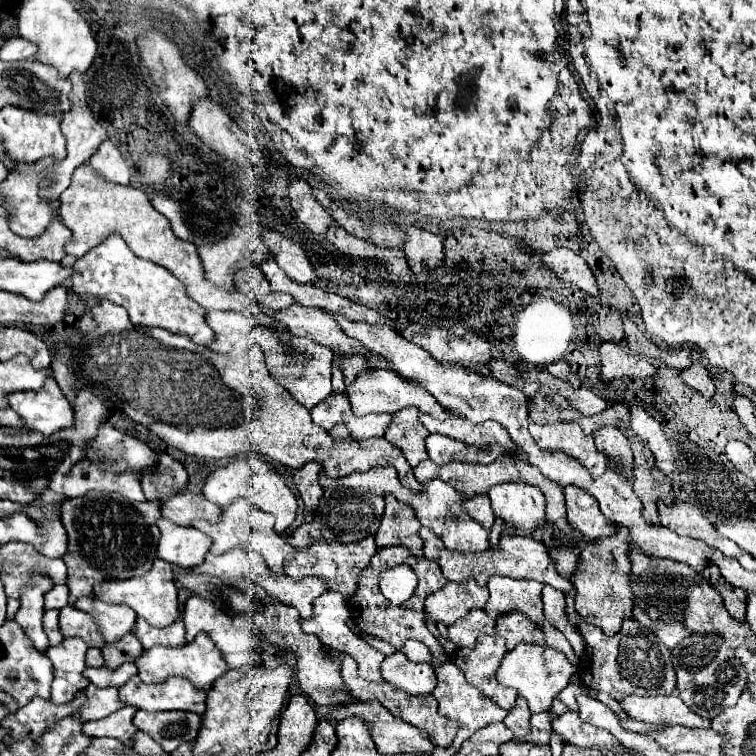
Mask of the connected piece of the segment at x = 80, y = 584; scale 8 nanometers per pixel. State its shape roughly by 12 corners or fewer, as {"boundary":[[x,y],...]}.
{"boundary":[[91,491],[59,505],[69,601],[141,577],[157,501]]}

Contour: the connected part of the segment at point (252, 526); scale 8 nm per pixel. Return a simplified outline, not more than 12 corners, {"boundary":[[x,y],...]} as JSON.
{"boundary":[[243,497],[223,507],[221,519],[193,521],[213,537],[211,553],[241,547],[283,573],[293,547]]}

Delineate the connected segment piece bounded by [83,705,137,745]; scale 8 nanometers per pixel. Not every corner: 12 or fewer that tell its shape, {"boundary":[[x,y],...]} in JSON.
{"boundary":[[127,705],[103,719],[83,723],[89,737],[133,745],[137,707]]}

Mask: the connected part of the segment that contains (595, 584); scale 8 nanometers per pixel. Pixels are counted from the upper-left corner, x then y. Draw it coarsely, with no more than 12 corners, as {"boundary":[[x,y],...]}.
{"boundary":[[629,529],[589,541],[575,609],[607,635],[633,615]]}

